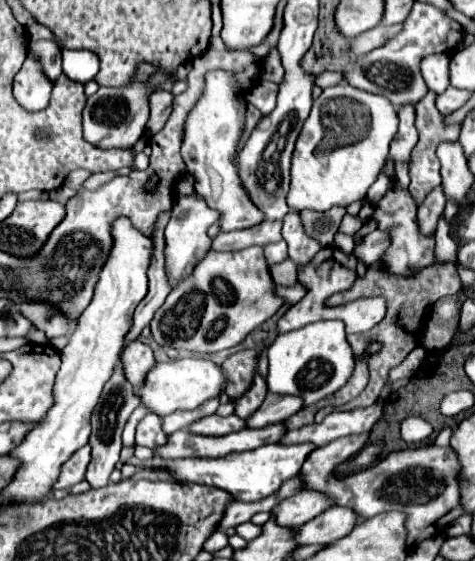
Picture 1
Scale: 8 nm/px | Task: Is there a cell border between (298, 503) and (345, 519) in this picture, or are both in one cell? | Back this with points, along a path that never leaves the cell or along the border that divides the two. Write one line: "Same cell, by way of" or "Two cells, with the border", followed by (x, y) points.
Two cells, with the border (296, 529), (299, 526), (305, 524), (306, 521), (312, 520), (315, 516), (319, 516), (321, 512), (324, 512), (327, 508), (333, 507), (334, 505)

